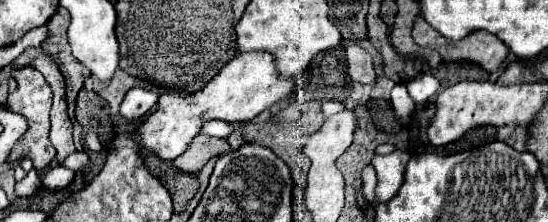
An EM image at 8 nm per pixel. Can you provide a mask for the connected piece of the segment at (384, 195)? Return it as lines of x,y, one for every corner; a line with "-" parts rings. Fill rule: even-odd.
394,150
392,154
386,156
374,156
372,166
376,168
378,174
378,188
376,188
378,202
388,202
398,192
404,180
404,168
408,164
408,158
410,154
402,150

